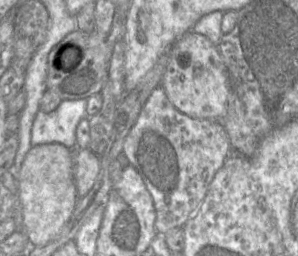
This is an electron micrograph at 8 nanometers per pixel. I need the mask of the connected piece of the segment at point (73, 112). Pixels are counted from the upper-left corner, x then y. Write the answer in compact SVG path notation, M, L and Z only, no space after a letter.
M87 99L62 100L56 110L37 112L31 131L31 145L60 143L78 150L76 127L87 116Z

